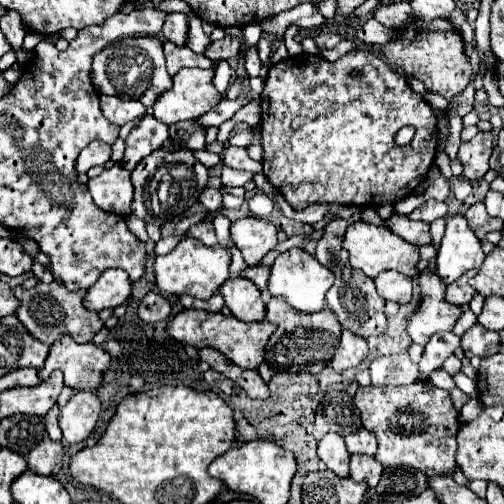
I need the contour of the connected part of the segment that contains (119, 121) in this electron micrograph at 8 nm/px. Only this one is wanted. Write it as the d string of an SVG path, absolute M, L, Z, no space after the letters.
M100 95L100 109L104 117L118 127L146 115L146 107L140 101L122 101L116 97L106 97L106 95Z

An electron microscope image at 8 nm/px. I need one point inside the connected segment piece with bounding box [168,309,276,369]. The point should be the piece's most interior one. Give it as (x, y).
(244, 343)

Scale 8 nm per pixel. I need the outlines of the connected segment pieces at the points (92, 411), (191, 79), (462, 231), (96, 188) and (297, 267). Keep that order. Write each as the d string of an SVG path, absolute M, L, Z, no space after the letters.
M78 391L60 409L60 429L64 433L64 443L84 441L100 417L100 399L92 391Z
M184 69L174 75L172 89L164 91L154 107L154 117L162 123L178 123L208 113L222 101L214 87L214 69Z
M456 213L446 219L446 233L442 237L436 271L444 279L444 283L456 281L470 269L480 269L484 263L482 245L468 227L464 213Z
M112 165L110 169L104 169L98 177L90 179L88 191L92 193L92 199L100 209L116 213L120 217L130 215L132 181L130 173L124 171L120 165Z
M288 249L284 253L280 253L272 265L272 273L268 279L268 291L278 297L282 295L292 307L296 307L298 311L306 311L306 313L314 313L320 311L326 301L324 295L326 291L332 287L334 283L334 275L332 271L328 271L324 265L320 265L314 255L306 253L304 249Z

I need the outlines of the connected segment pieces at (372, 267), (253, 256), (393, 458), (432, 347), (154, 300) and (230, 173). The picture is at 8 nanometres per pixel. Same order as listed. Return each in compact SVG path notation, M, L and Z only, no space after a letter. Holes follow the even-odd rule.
M362 221L352 223L344 235L344 249L350 253L350 265L354 269L364 271L372 279L386 269L394 269L406 277L418 275L418 267L416 267L420 261L418 247L412 243L404 243L402 239L396 239L396 235L392 235L386 227L378 227Z
M244 217L232 223L232 239L244 255L248 265L258 265L262 257L272 251L278 243L278 229L266 217Z
M430 381L410 385L368 385L354 395L354 405L362 413L362 425L378 439L376 459L382 465L410 465L424 471L426 477L452 473L456 465L456 431L458 411L446 389L434 387ZM418 417L418 419L416 419ZM414 419L414 423L412 423Z
M440 331L432 335L428 345L424 347L424 355L420 359L420 377L426 379L432 371L436 371L456 349L460 347L460 337L452 331Z
M150 291L140 307L138 307L138 317L144 321L144 323L156 323L156 321L164 321L168 319L172 313L172 305L166 297L162 297L160 293L154 293Z
M223 165L221 181L227 187L244 187L246 182L253 181L253 172L235 170Z

